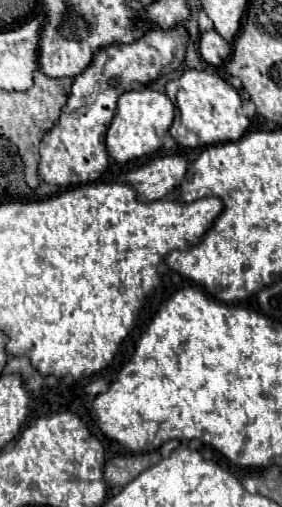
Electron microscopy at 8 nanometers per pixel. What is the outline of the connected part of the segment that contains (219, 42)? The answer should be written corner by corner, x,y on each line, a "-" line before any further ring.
207,31
201,35
199,41
199,53
209,65
223,65
231,57
231,45
217,33
217,31

